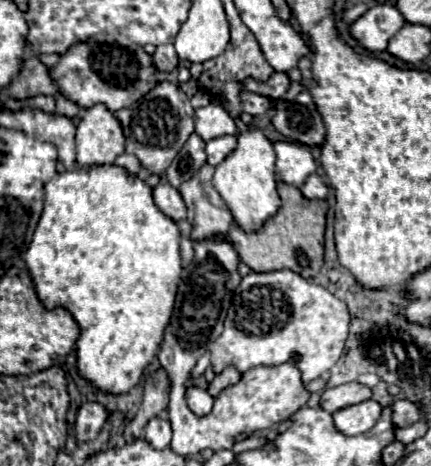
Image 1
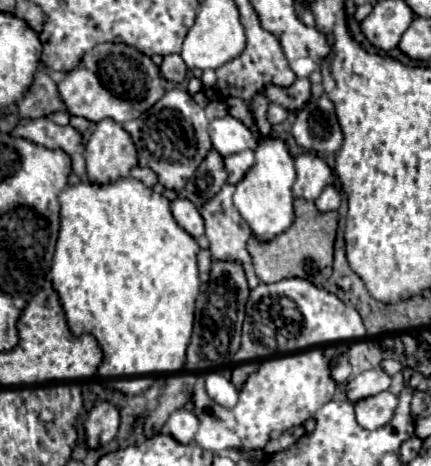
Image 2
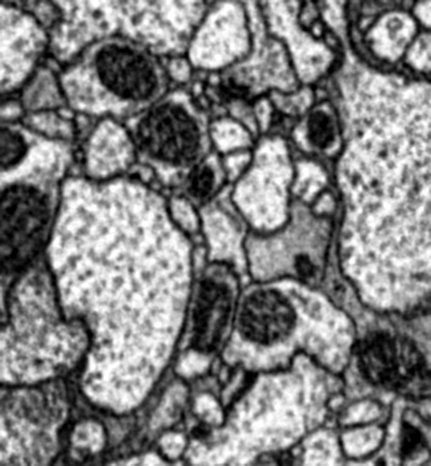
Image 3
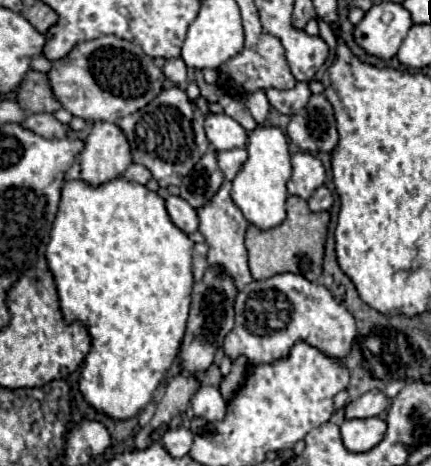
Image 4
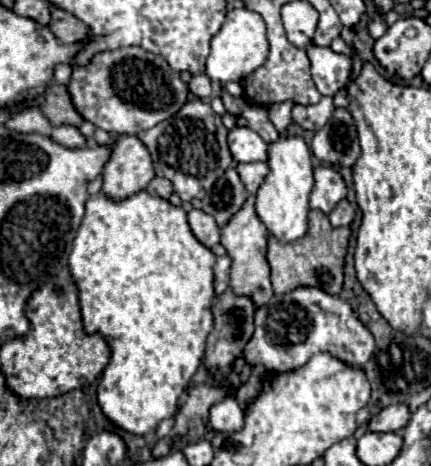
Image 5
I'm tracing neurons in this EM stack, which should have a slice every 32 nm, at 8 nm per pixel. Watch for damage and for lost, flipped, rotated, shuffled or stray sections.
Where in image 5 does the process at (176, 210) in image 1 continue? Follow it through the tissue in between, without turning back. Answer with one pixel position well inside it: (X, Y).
(204, 226)

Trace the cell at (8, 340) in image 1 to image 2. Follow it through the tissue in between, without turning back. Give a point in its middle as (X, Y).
(48, 365)

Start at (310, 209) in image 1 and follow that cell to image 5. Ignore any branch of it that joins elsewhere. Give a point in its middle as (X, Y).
(310, 261)

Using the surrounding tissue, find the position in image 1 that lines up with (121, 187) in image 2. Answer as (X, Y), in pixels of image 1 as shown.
(105, 177)

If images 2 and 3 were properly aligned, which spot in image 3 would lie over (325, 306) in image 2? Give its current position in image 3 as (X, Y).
(317, 306)

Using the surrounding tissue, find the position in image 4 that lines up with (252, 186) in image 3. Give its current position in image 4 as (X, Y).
(250, 183)

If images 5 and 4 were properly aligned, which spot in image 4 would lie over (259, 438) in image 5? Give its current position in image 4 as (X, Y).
(239, 425)

